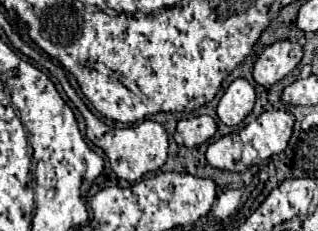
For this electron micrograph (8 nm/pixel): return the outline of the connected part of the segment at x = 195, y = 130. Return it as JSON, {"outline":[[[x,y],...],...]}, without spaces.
{"outline":[[[195,116],[187,120],[179,120],[177,132],[175,132],[175,142],[179,146],[199,146],[207,140],[211,140],[217,132],[217,122],[211,116]]]}

